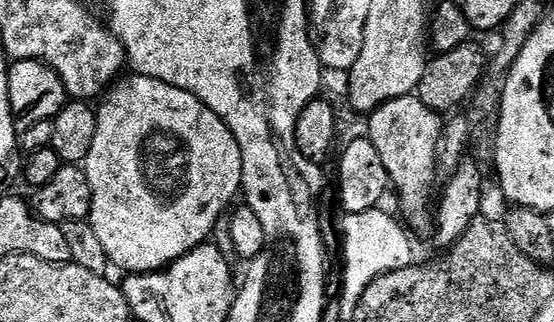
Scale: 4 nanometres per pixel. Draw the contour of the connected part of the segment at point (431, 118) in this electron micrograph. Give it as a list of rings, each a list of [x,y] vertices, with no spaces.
[[[412,94],[395,97],[378,106],[373,109],[368,120],[367,139],[373,143],[375,150],[379,150],[379,158],[383,158],[383,166],[389,171],[390,185],[395,192],[397,188],[403,220],[405,215],[404,223],[410,229],[428,229],[431,224],[431,205],[435,200],[433,171],[439,168],[437,147],[441,141],[442,117],[423,106],[421,99]]]

